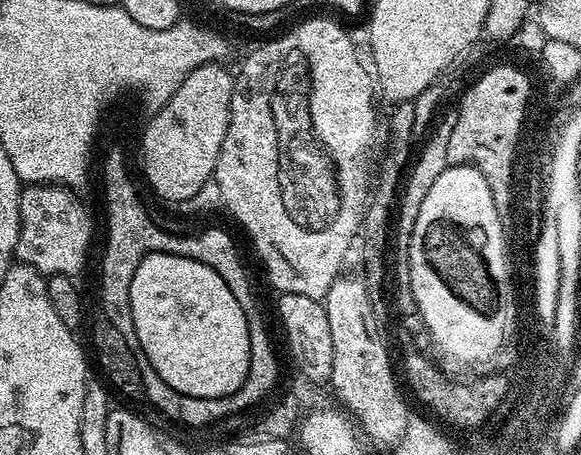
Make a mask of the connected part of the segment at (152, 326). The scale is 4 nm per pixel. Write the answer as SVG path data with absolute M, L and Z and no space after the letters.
M149 253L135 267L135 275L131 279L131 315L135 319L135 331L139 335L139 343L156 371L168 385L175 387L183 395L192 397L226 397L231 395L245 381L249 370L249 324L247 315L243 315L243 307L239 307L239 299L231 295L231 287L223 283L223 279L207 263L196 261L190 257L183 257L180 253Z

